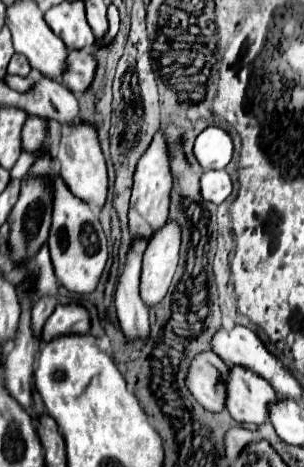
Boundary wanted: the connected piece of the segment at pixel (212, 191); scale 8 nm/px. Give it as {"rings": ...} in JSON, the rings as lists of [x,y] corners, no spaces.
{"rings":[[[205,171],[201,177],[201,193],[207,201],[223,203],[233,191],[233,181],[227,171]]]}

